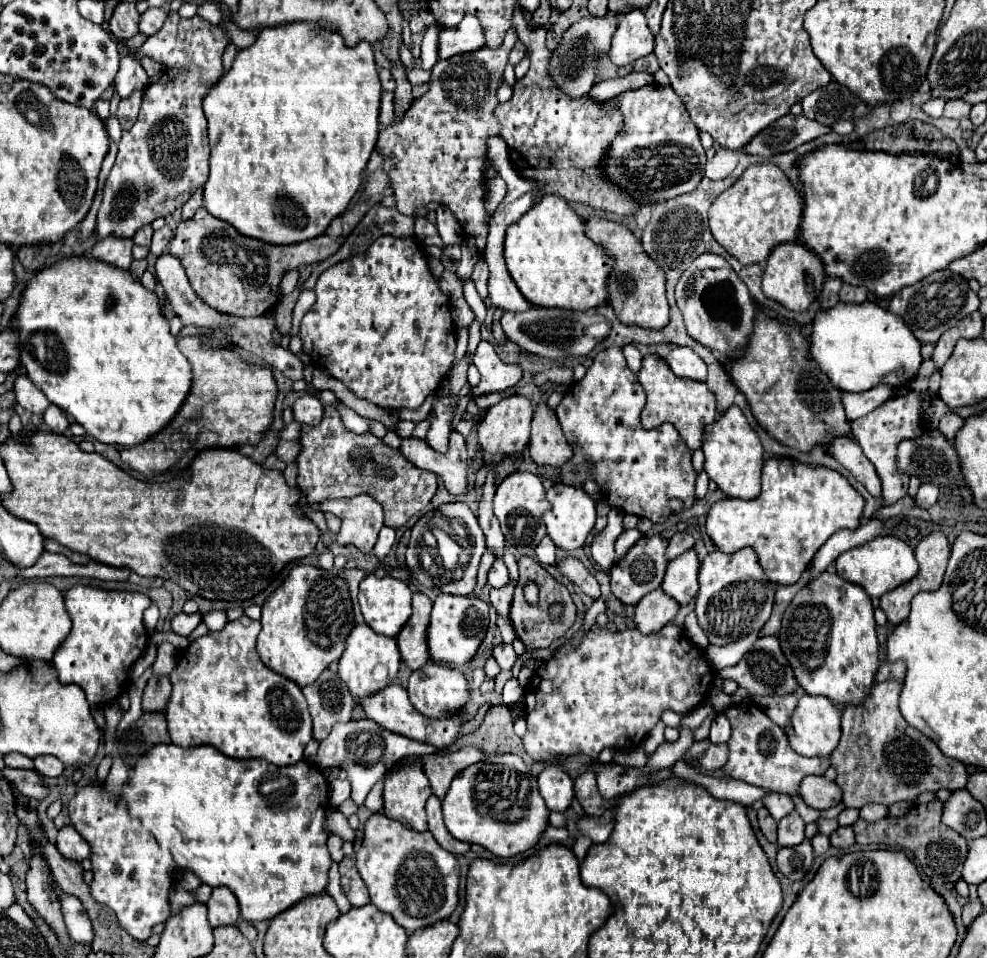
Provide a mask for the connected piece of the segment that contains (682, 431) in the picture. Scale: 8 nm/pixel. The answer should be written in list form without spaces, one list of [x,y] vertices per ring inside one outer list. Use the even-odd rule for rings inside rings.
[[[657,355],[643,357],[637,377],[647,393],[647,403],[641,413],[641,425],[647,429],[655,429],[663,423],[673,423],[689,449],[701,449],[703,427],[719,417],[715,409],[715,395],[707,389],[707,385],[701,381],[675,377],[671,369],[667,369],[667,363]]]

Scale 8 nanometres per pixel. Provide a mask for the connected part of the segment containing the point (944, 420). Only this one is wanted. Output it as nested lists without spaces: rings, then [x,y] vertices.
[[[947,411],[947,413],[941,417],[941,421],[939,421],[937,429],[939,429],[947,439],[953,439],[953,437],[955,437],[955,433],[963,427],[963,423],[965,423],[965,419],[963,419],[963,417],[959,417],[959,415],[957,415],[957,413],[953,413],[953,411]]]

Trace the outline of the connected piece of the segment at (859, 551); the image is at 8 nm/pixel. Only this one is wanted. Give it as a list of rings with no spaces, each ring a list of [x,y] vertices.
[[[885,535],[885,537],[877,537],[873,541],[869,541],[867,545],[855,547],[851,551],[845,551],[837,557],[837,575],[849,583],[857,583],[861,585],[869,597],[881,597],[883,593],[895,589],[897,585],[909,581],[915,577],[917,573],[917,561],[913,555],[913,549],[909,547],[909,543],[893,537],[893,535]]]

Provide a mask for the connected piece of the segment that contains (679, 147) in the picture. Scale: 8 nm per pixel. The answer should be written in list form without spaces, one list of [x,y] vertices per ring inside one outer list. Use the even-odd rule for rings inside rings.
[[[645,85],[641,89],[629,89],[619,93],[613,99],[607,99],[603,103],[603,113],[621,113],[623,117],[623,129],[617,133],[615,141],[609,145],[605,157],[603,157],[603,177],[607,177],[607,181],[611,181],[611,185],[619,185],[619,189],[623,189],[623,193],[627,193],[629,197],[635,197],[635,201],[639,201],[639,205],[657,205],[657,203],[665,203],[673,197],[679,197],[683,193],[691,193],[703,179],[705,173],[705,149],[699,141],[699,131],[695,129],[681,97],[675,95],[675,91],[667,85]]]

